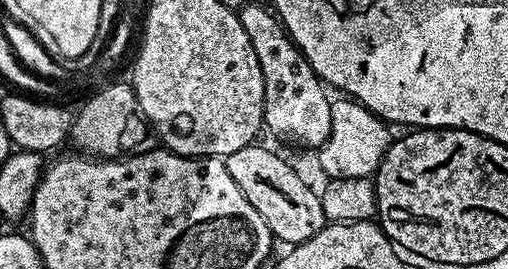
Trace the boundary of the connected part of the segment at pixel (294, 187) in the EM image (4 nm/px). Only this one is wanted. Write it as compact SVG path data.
M257 146L235 149L235 153L224 156L227 173L231 173L243 197L255 205L255 213L267 221L267 229L273 234L274 240L281 242L282 239L285 245L296 245L315 237L315 233L327 226L320 195L302 182L286 156Z

